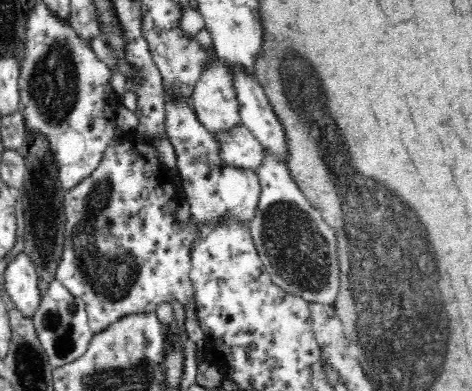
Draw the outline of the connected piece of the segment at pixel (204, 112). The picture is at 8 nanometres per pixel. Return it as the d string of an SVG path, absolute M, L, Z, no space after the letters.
M200 29L197 40L200 44L210 49L217 59L212 68L202 73L201 80L194 87L193 105L191 107L206 130L214 134L220 134L224 131L231 133L243 125L240 117L240 106L238 105L238 92L236 92L236 86L234 86L234 76L219 61L218 55L213 49L213 41L208 29Z

